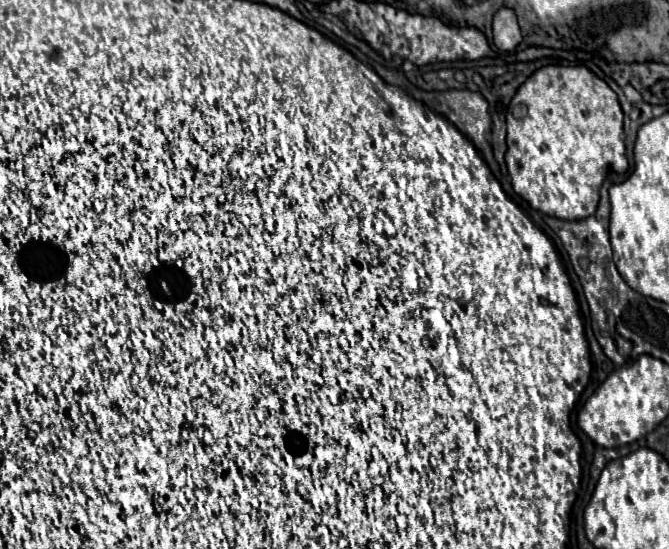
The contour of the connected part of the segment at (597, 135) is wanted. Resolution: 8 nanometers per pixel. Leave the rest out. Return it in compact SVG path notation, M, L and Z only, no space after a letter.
M544 66L536 70L516 92L506 114L508 150L506 166L512 188L534 210L562 220L582 220L596 212L600 186L608 172L624 174L628 170L622 108L616 92L586 66Z

